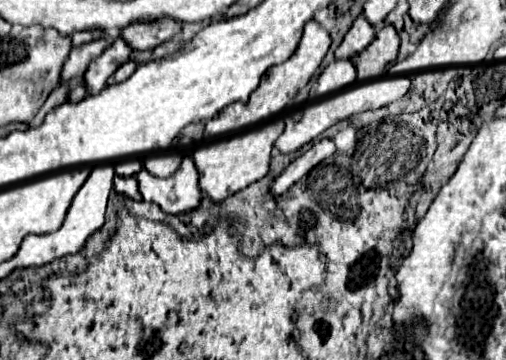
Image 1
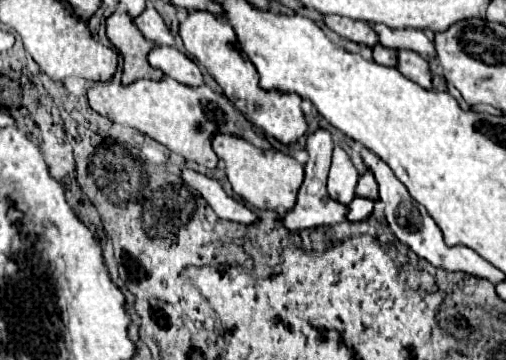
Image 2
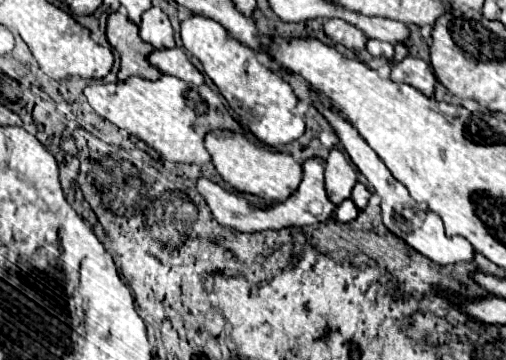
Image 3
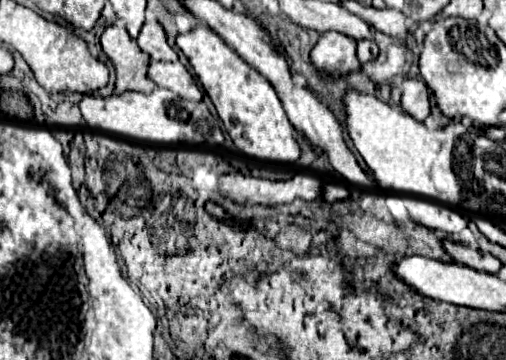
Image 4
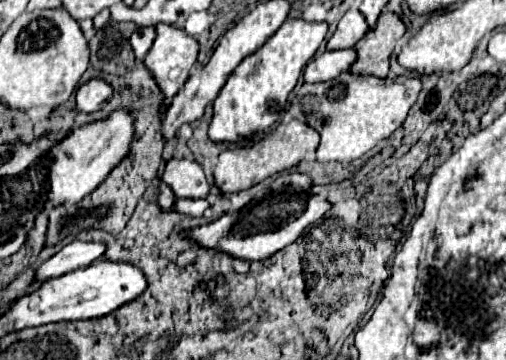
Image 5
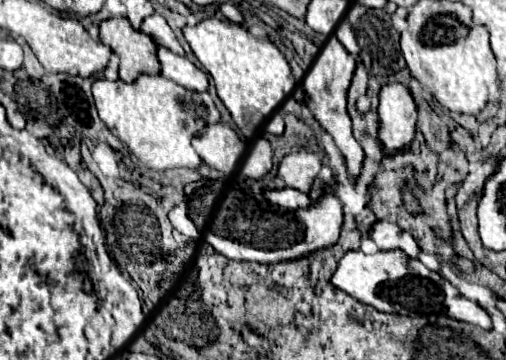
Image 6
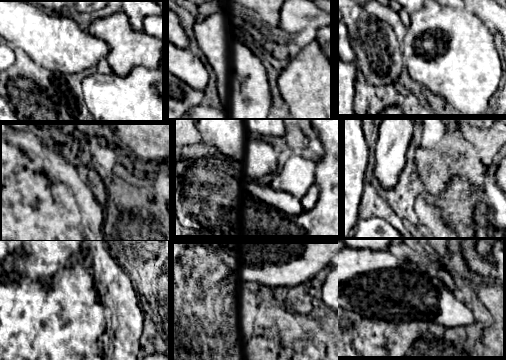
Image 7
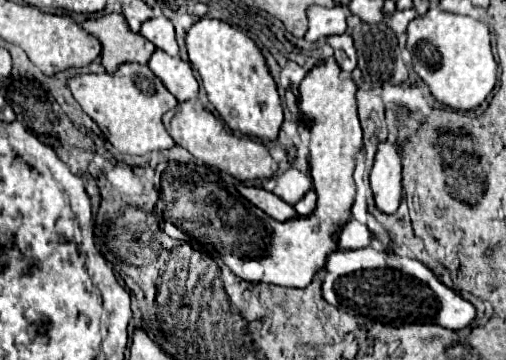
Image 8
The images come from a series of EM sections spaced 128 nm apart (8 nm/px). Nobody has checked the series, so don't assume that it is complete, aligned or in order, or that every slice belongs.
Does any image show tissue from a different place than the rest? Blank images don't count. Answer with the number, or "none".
none

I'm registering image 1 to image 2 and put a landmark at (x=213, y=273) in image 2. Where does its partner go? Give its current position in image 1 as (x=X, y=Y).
(x=290, y=264)

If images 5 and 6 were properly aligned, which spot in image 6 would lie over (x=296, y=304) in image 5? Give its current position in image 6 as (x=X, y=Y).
(x=195, y=293)

